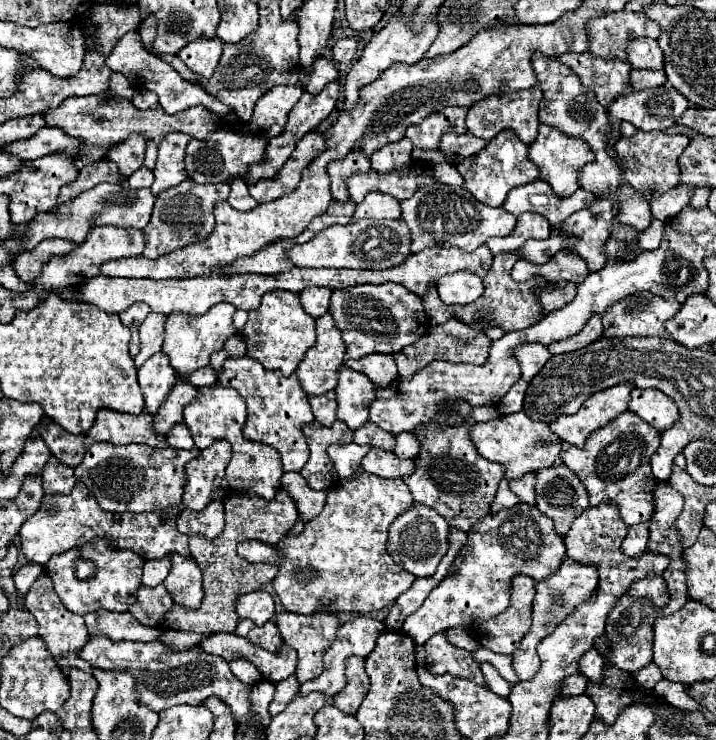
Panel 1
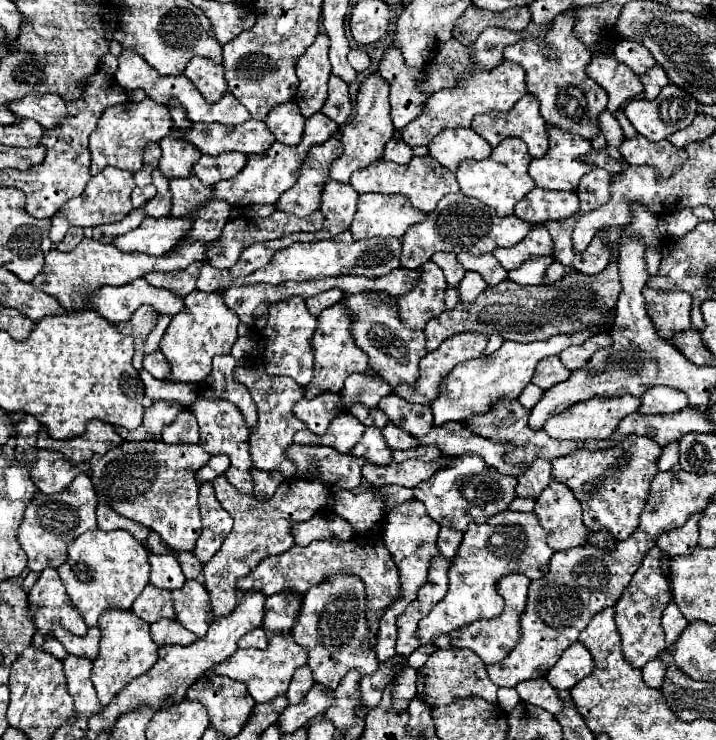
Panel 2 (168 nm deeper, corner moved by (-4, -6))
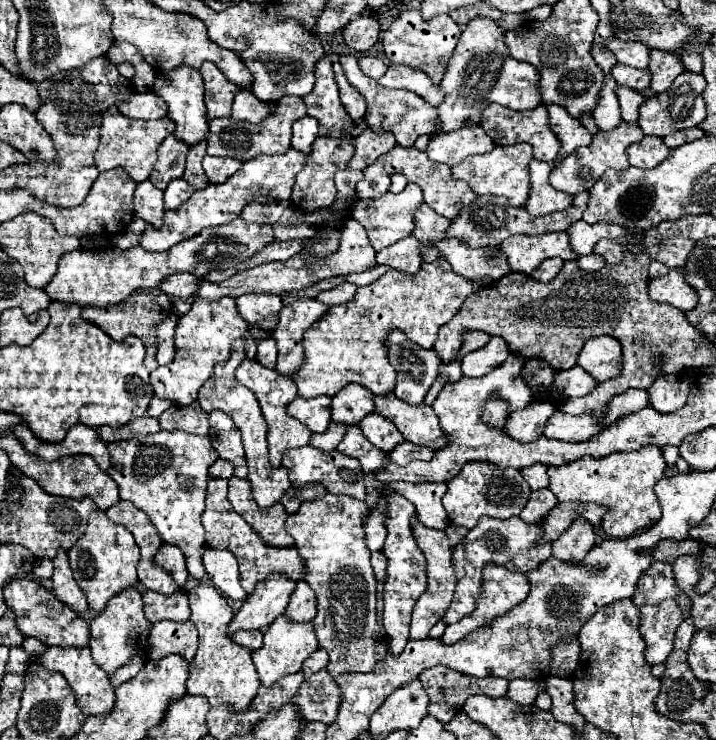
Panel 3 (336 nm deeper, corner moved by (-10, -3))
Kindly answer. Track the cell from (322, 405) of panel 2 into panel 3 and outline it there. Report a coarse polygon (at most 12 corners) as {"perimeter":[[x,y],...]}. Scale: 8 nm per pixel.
{"perimeter":[[330,396],[294,398],[288,414],[310,432],[330,424]]}

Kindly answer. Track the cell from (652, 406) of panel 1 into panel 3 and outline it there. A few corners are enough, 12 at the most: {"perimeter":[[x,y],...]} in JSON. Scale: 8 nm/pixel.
{"perimeter":[[686,372],[660,374],[648,388],[650,406],[674,412],[688,402],[680,380]]}

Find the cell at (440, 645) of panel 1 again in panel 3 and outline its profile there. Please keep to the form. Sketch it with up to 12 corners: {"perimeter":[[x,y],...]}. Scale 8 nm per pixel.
{"perimeter":[[448,666],[424,670],[428,712],[450,722],[466,698],[500,698],[508,680],[476,678]]}

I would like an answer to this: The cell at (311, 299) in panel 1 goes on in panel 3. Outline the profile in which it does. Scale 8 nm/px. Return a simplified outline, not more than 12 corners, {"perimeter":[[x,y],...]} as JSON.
{"perimeter":[[338,284],[320,292],[318,302],[326,306],[346,304],[356,292],[354,284]]}

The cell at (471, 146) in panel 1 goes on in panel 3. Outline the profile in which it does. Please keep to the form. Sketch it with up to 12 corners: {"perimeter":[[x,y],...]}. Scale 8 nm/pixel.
{"perimeter":[[480,126],[430,138],[426,154],[454,166],[496,144]]}

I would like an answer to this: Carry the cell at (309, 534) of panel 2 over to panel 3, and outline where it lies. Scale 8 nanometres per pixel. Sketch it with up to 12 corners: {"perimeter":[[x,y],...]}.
{"perimeter":[[326,494],[286,530],[316,592],[334,680],[388,654],[368,506]]}

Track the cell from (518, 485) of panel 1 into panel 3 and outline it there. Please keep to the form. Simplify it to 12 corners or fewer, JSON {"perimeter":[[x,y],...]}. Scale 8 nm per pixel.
{"perimeter":[[534,464],[524,468],[532,490],[548,486],[548,474],[544,464]]}

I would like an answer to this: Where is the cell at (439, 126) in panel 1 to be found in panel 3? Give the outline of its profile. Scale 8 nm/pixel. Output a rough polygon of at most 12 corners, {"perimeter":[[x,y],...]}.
{"perimeter":[[490,18],[462,30],[436,136],[478,126],[492,102],[532,110],[538,70]]}

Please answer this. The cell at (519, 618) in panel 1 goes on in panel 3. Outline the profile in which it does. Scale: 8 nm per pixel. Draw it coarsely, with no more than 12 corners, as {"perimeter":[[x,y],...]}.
{"perimeter":[[486,566],[474,614],[446,626],[442,644],[486,628],[530,592],[526,574]]}

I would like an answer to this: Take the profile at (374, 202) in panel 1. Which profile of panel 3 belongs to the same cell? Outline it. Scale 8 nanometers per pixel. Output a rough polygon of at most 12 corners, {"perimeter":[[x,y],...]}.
{"perimeter":[[416,184],[356,200],[352,218],[376,250],[414,230]]}

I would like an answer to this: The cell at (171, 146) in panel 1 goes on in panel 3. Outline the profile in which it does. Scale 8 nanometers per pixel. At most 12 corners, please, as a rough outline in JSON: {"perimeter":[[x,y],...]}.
{"perimeter":[[188,66],[156,78],[172,108],[174,136],[188,146],[208,134],[200,72]]}

